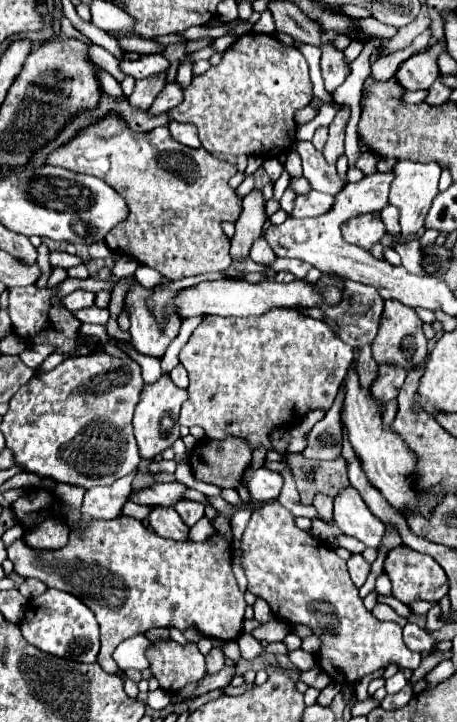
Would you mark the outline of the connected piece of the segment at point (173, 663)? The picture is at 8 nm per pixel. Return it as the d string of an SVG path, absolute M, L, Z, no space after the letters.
M157 640L147 648L151 674L167 692L177 692L189 682L205 676L205 656L195 642L177 644L175 640Z

